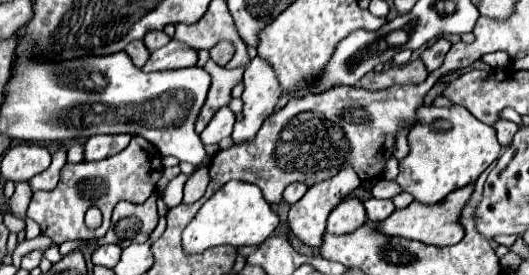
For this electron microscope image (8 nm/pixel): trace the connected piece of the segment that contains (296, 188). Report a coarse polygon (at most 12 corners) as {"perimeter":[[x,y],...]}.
{"perimeter":[[292,182],[284,190],[288,204],[298,202],[300,196],[308,190],[302,182]]}

